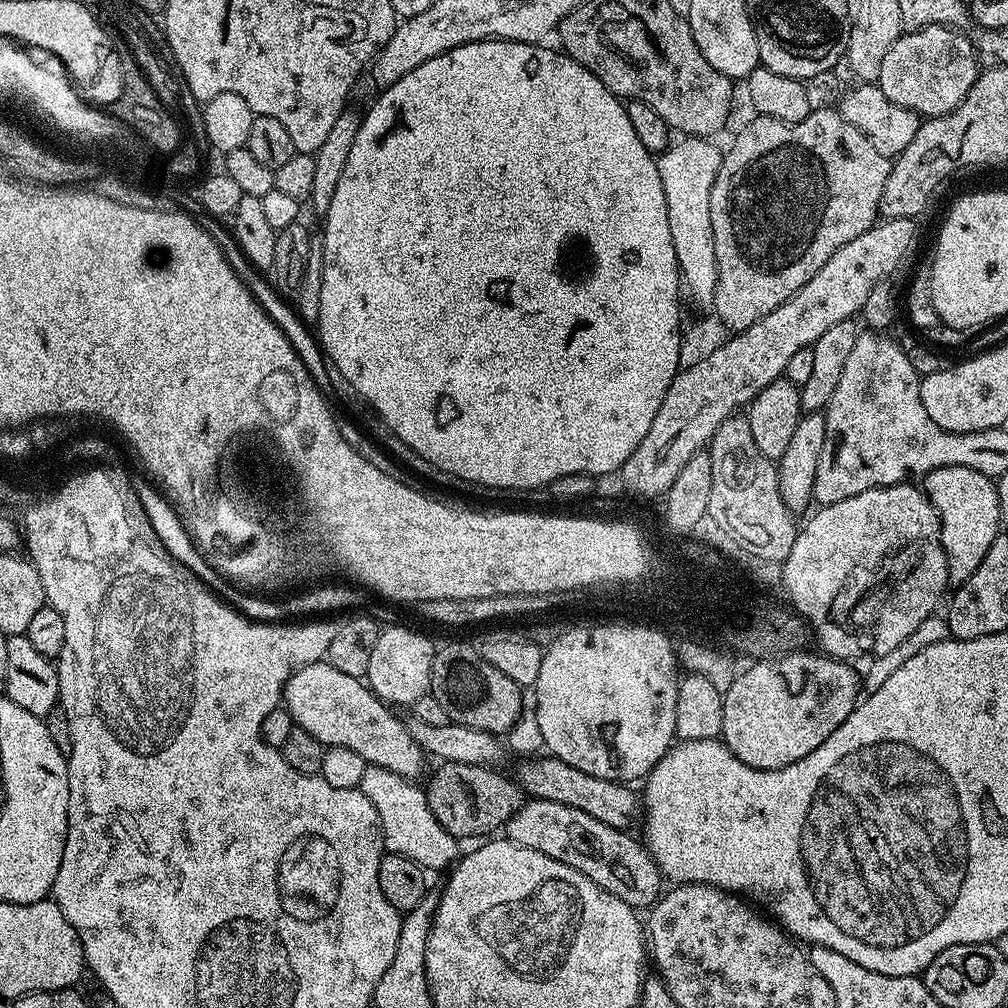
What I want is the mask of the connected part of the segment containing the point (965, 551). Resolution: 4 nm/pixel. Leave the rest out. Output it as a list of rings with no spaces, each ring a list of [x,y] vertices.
[[[942,466],[935,468],[933,472],[923,477],[922,487],[928,500],[936,507],[936,513],[940,519],[940,541],[946,550],[948,559],[948,582],[949,585],[959,586],[982,566],[982,558],[986,558],[986,550],[994,542],[996,536],[1001,535],[1000,523],[1000,493],[993,477],[986,474],[978,474],[978,470],[970,470],[966,466]]]

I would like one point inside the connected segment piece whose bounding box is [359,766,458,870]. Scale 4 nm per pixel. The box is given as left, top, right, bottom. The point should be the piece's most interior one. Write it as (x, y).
(410, 829)

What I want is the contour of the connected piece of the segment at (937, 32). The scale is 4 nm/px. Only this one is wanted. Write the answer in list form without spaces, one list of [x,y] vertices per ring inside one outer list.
[[[942,25],[901,34],[882,58],[878,81],[882,94],[920,118],[948,116],[970,94],[970,86],[982,71],[973,41],[964,35],[963,31]]]

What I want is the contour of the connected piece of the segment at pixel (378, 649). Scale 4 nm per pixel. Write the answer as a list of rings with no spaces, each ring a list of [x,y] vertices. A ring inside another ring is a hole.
[[[385,627],[380,633],[378,642],[374,642],[366,683],[374,695],[385,704],[411,706],[414,702],[418,702],[418,698],[429,695],[437,645],[432,644],[430,637],[423,636],[412,628],[396,627]]]

